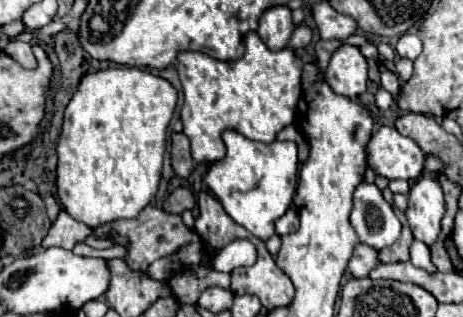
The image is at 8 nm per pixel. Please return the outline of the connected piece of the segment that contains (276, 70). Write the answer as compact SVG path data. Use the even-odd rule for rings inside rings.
M248 32L244 40L246 52L234 62L210 58L204 52L182 50L178 54L178 76L184 88L184 106L180 110L184 134L190 138L192 156L198 162L212 164L224 158L220 134L232 128L250 140L272 142L276 134L294 122L296 102L302 94L300 76L304 62L292 48L270 50L256 32Z

